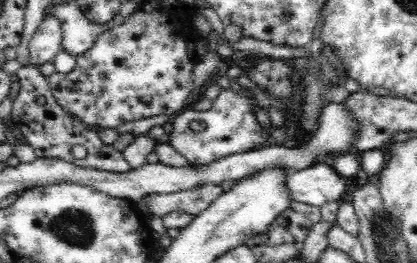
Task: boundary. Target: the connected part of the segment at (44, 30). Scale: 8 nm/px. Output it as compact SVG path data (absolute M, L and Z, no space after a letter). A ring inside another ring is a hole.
M46 16L28 43L29 63L36 67L52 63L56 54L62 50L61 43L60 22L54 16Z

